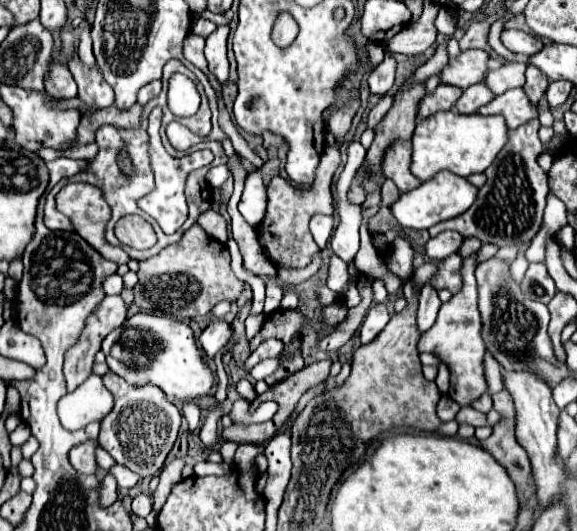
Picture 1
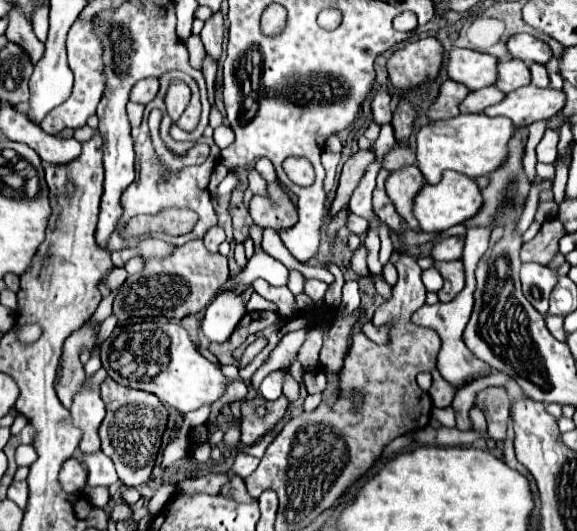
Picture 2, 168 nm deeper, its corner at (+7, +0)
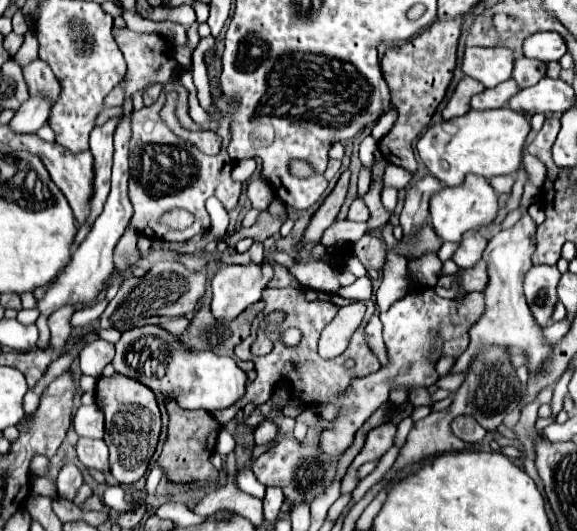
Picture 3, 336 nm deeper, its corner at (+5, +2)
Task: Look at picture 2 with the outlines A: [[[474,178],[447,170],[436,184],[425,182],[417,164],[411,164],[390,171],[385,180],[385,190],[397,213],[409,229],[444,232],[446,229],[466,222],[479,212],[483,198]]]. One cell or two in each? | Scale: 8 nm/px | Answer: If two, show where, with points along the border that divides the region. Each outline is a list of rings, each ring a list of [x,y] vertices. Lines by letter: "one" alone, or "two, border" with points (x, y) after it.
A: two, border (426, 183), (411, 199), (411, 214), (420, 228)

